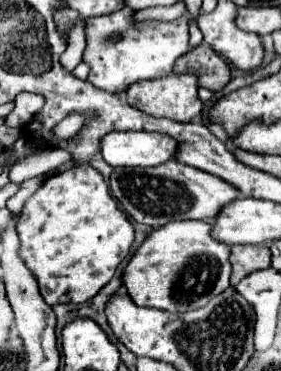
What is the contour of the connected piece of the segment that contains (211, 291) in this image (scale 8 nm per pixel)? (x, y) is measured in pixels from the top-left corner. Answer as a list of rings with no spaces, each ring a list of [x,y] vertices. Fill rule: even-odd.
[[[170,221],[154,229],[128,261],[122,283],[130,299],[140,307],[156,307],[170,313],[188,313],[206,307],[230,283],[230,247],[210,237],[206,221]]]

